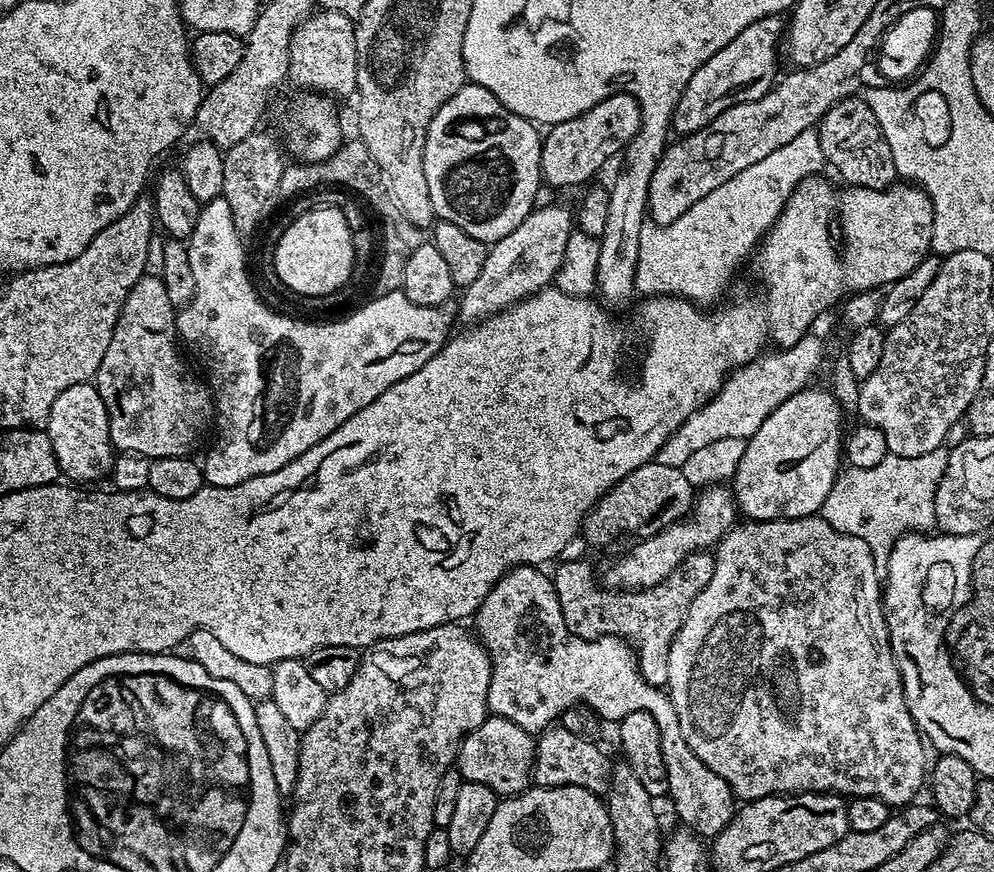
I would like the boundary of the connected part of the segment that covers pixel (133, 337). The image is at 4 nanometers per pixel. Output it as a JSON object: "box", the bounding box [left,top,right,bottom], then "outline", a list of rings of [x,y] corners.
{"box":[96,274,214,460],"outline":[[[156,274],[143,276],[122,306],[96,375],[110,422],[113,449],[137,452],[152,460],[187,456],[204,428],[204,408],[211,409],[214,401],[201,377],[188,372],[176,349],[176,314],[177,309],[166,295],[166,286]]]}

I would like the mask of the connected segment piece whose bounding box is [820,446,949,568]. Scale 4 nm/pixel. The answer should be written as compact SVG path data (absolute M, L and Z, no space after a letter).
M942 446L918 458L902 458L889 453L876 466L847 467L827 495L820 511L821 519L840 533L866 542L877 567L887 567L893 547L901 537L913 532L928 532L935 527L934 498L948 465L948 453Z

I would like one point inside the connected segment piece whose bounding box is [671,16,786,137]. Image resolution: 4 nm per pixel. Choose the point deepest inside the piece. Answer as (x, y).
(745, 69)

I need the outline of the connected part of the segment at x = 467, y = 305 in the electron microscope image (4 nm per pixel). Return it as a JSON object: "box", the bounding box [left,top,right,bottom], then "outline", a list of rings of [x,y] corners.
{"box":[458,204,573,326],"outline":[[[548,204],[545,208],[540,206],[533,210],[519,226],[510,230],[510,234],[506,234],[506,238],[495,241],[489,247],[486,266],[482,266],[482,274],[478,274],[478,278],[474,278],[474,282],[470,282],[470,286],[463,289],[461,296],[464,297],[460,300],[460,316],[458,312],[459,323],[461,320],[464,326],[478,324],[482,320],[495,316],[497,312],[503,312],[512,305],[519,304],[527,296],[533,296],[535,292],[549,287],[557,279],[560,269],[564,266],[566,246],[573,231],[573,209],[571,212],[570,209],[563,208],[560,204]]]}

